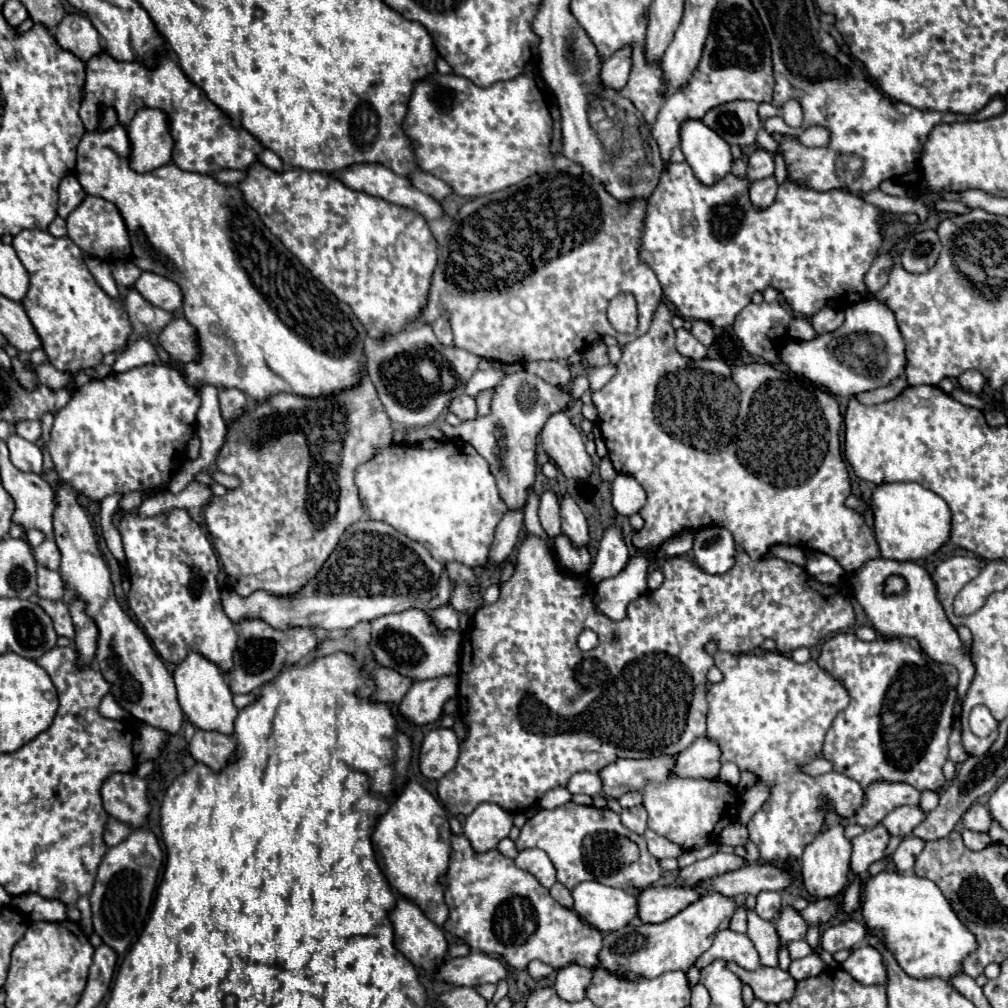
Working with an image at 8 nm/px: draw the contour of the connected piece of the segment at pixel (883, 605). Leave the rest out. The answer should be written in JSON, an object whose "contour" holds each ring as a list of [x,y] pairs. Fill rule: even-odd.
{"contour":[[[870,560],[864,564],[864,568],[856,570],[850,576],[850,583],[854,588],[856,600],[862,604],[866,610],[866,616],[872,624],[872,628],[882,636],[882,638],[914,638],[920,642],[920,648],[928,658],[932,658],[938,664],[952,664],[960,672],[960,682],[958,682],[958,696],[964,700],[964,692],[968,690],[968,684],[972,682],[974,668],[970,656],[962,650],[962,642],[958,638],[956,628],[948,622],[944,608],[936,600],[936,586],[932,584],[930,574],[914,564],[914,562],[896,562],[896,560]],[[890,576],[902,576],[906,582],[904,592],[900,594],[884,594],[884,584]]]}

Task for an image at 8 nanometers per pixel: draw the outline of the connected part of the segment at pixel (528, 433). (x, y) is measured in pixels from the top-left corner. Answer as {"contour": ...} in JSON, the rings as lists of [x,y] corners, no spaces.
{"contour":[[[520,370],[516,374],[506,374],[496,386],[496,396],[492,398],[492,412],[484,418],[462,422],[460,426],[450,426],[446,420],[438,420],[436,426],[450,440],[470,442],[480,456],[484,456],[496,476],[500,496],[508,508],[524,508],[526,490],[534,484],[536,474],[536,436],[546,424],[546,418],[568,406],[570,394],[558,386],[544,382],[542,378]]]}

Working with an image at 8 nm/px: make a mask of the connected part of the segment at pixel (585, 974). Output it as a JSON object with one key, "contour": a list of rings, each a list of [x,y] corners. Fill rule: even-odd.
{"contour":[[[570,964],[558,972],[554,990],[558,992],[560,998],[564,998],[568,1002],[578,1002],[578,1000],[586,998],[586,988],[590,986],[590,982],[592,982],[590,968]]]}

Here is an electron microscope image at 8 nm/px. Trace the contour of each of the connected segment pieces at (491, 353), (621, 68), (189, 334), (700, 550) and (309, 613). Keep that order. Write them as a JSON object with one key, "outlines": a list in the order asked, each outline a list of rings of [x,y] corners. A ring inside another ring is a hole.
{"outlines":[[[[580,164],[564,172],[530,176],[520,184],[468,200],[456,214],[446,242],[440,244],[438,266],[432,276],[428,304],[412,326],[424,326],[440,316],[448,316],[454,332],[454,344],[480,358],[504,364],[528,364],[532,360],[560,360],[586,350],[602,336],[614,336],[620,346],[642,336],[662,302],[662,288],[656,274],[640,264],[636,248],[640,246],[640,228],[646,200],[616,200],[600,180],[594,180]],[[620,292],[634,294],[638,302],[638,330],[634,336],[620,334],[606,318],[610,298]]],[[[622,48],[620,52],[616,52],[616,56],[610,56],[608,60],[602,62],[602,70],[600,70],[600,84],[604,88],[614,88],[614,90],[622,90],[622,86],[628,82],[628,74],[630,74],[630,54],[628,48]]],[[[186,318],[172,320],[172,324],[168,324],[160,332],[158,340],[164,346],[164,350],[170,356],[174,356],[176,360],[182,360],[182,362],[198,362],[200,360],[198,334],[196,334],[196,328]]],[[[708,526],[696,534],[694,540],[694,562],[706,574],[724,574],[734,564],[734,540],[732,534],[722,526]]],[[[364,518],[346,528],[324,568],[304,586],[292,608],[280,604],[280,600],[272,600],[268,592],[254,592],[248,600],[240,600],[230,588],[222,588],[222,606],[232,622],[240,620],[240,616],[264,616],[274,628],[284,628],[284,624],[312,624],[312,628],[336,630],[408,608],[432,612],[450,604],[452,590],[454,582],[448,578],[446,566],[434,560],[428,548],[400,534],[390,524]]]]}

